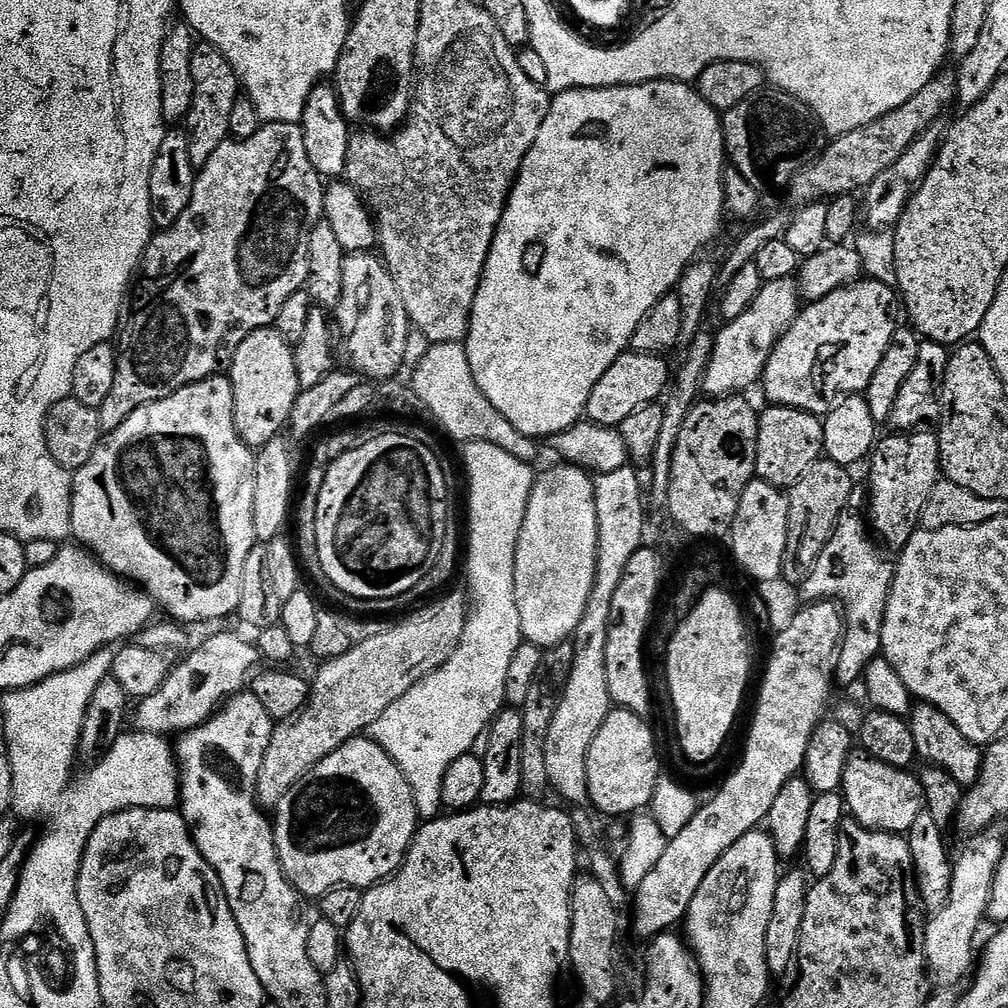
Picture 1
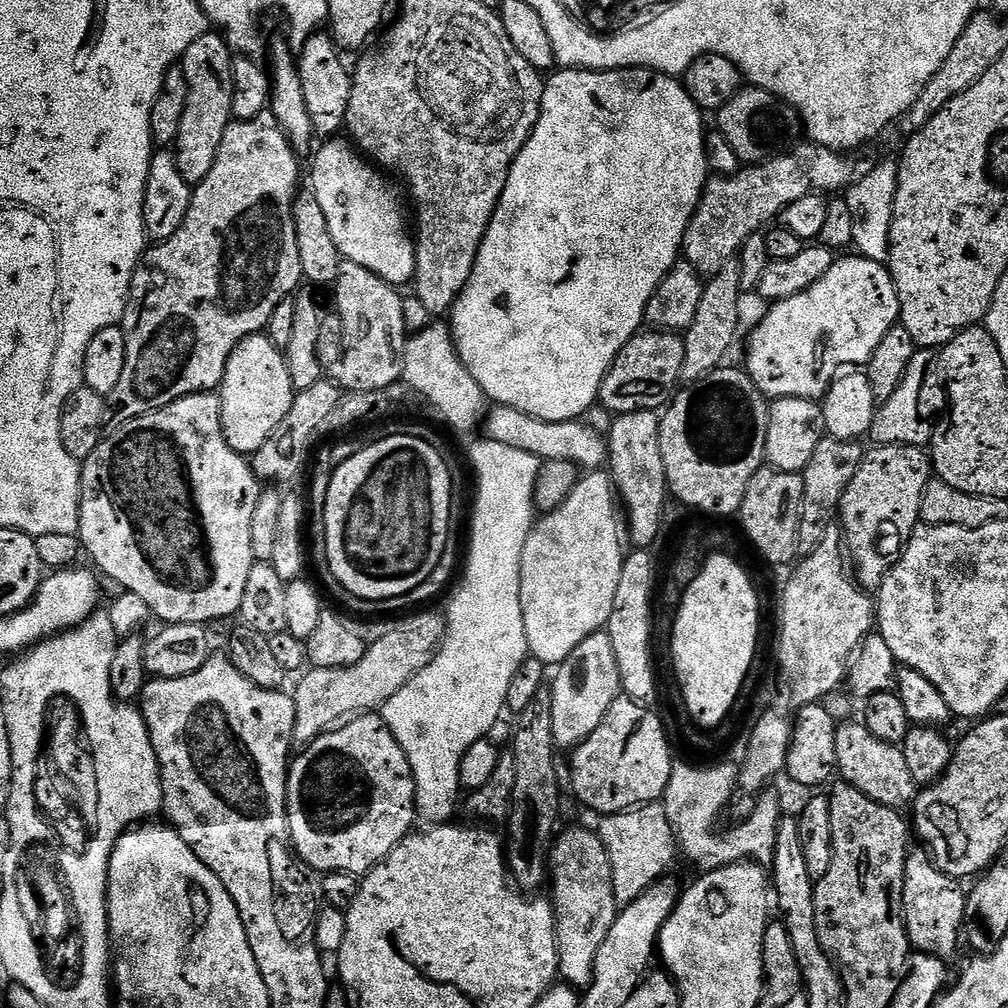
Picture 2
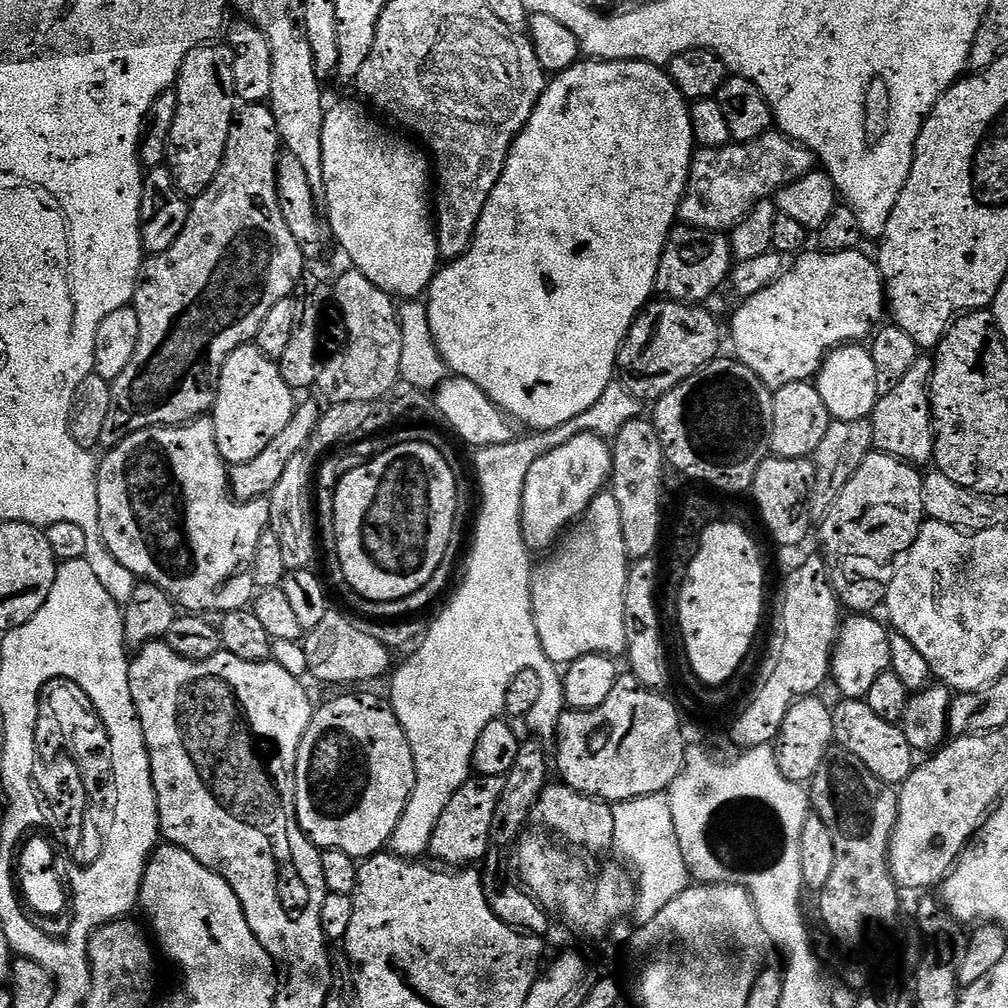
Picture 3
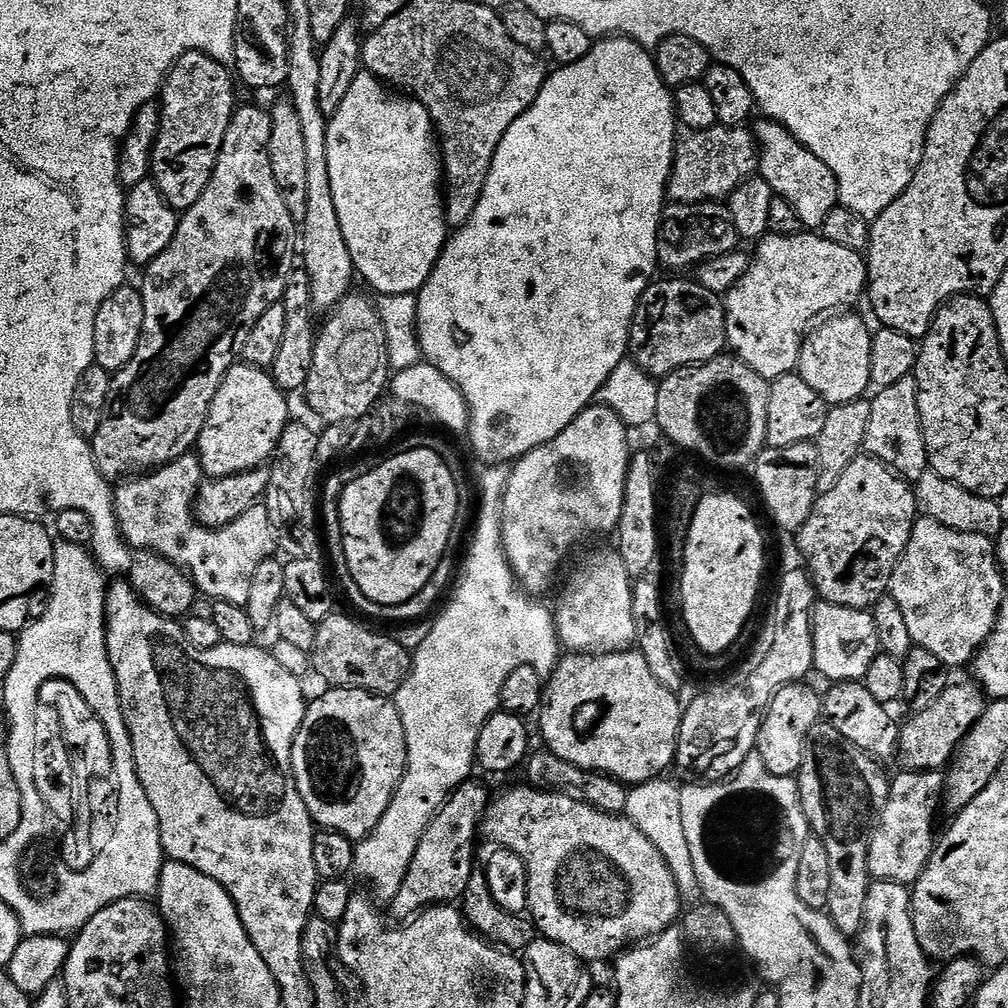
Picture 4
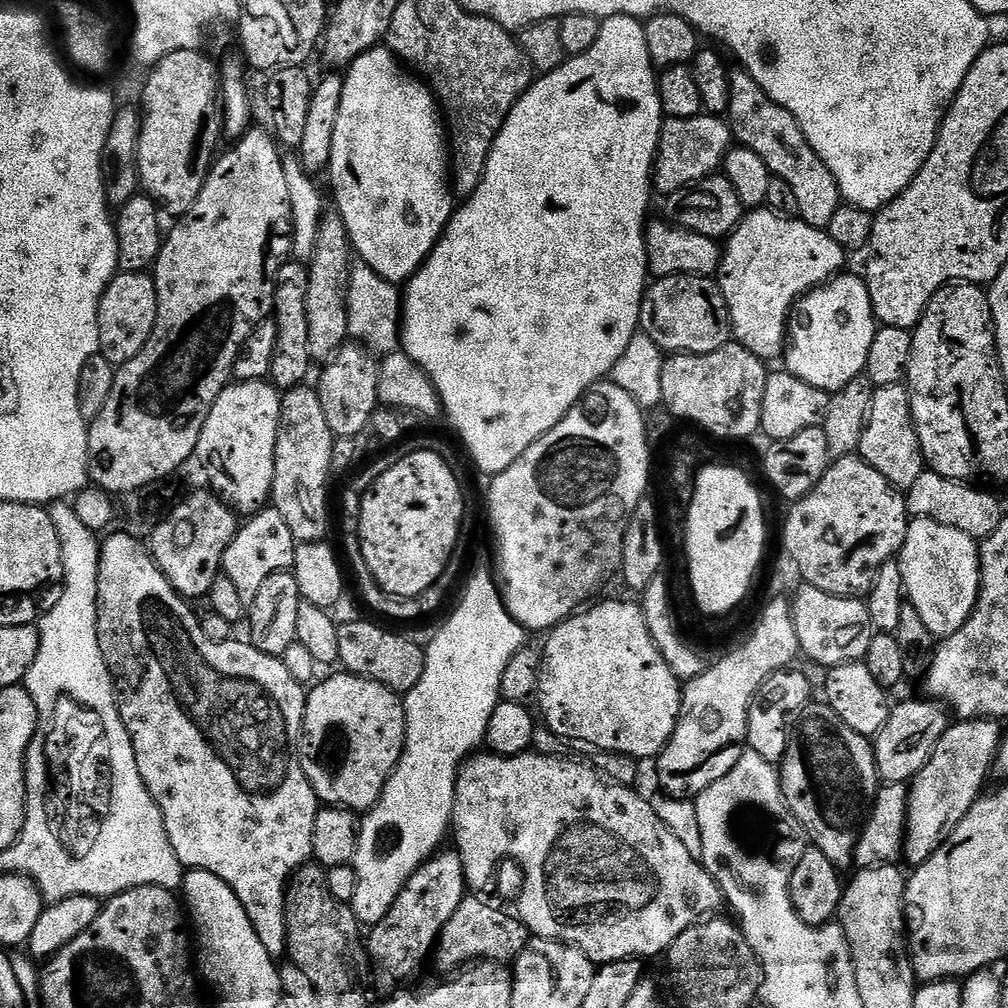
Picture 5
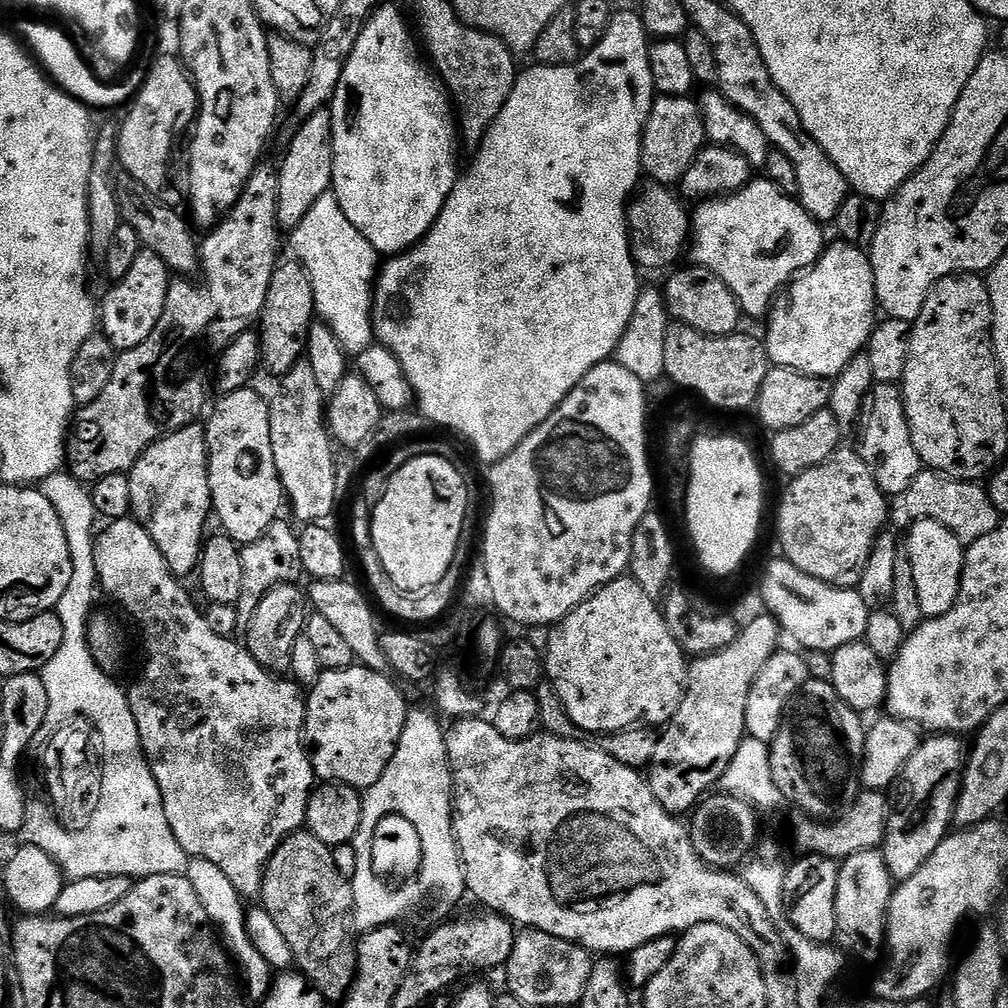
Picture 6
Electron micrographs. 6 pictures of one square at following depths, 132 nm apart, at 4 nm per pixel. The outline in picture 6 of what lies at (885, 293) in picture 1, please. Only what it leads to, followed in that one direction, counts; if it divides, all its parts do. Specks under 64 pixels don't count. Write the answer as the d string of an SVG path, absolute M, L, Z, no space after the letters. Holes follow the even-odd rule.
M753 178L745 188L739 188L730 196L722 196L706 200L695 205L696 213L693 211L690 216L690 252L692 248L691 263L698 268L705 268L710 270L718 278L722 278L722 282L727 286L734 298L740 303L740 311L745 317L748 316L764 316L768 312L768 307L772 304L772 299L779 294L780 291L785 291L786 285L793 278L805 273L817 260L820 259L821 252L826 247L826 239L824 240L824 232L821 225L814 217L811 216L800 204L799 199L787 196L778 185L772 180L760 180L760 178Z

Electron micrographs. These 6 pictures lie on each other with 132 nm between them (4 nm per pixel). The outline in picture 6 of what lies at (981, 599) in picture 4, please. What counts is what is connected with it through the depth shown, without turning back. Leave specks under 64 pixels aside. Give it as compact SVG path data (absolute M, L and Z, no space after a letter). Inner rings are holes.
M917 519L915 523L908 532L906 551L910 558L910 570L914 570L918 602L922 602L922 614L925 618L941 616L956 605L960 596L966 548L949 528L938 522Z

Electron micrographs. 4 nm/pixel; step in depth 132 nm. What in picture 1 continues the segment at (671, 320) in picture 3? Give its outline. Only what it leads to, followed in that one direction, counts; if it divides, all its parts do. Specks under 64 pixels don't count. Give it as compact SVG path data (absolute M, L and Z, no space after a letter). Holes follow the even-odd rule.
M623 352L614 366L610 366L610 370L598 378L598 386L590 390L587 419L598 426L619 429L623 420L634 414L634 410L643 404L657 403L670 388L670 368L668 372L668 364L664 360L667 359L655 352Z

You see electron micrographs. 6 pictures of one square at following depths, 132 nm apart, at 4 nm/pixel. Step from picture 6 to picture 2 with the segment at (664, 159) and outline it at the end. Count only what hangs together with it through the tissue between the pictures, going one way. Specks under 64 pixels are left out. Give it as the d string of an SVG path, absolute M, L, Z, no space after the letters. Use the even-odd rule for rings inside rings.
M800 142L787 154L771 156L769 160L763 160L760 164L749 164L741 167L740 171L733 176L713 175L704 187L704 193L700 204L696 208L694 218L684 235L684 246L682 249L683 259L690 266L700 271L701 276L710 278L726 266L726 262L737 259L740 249L744 247L746 238L750 238L755 232L761 231L765 226L771 225L779 217L790 202L798 202L798 198L806 198L813 194L839 193L847 189L853 183L852 164L845 153L811 142Z

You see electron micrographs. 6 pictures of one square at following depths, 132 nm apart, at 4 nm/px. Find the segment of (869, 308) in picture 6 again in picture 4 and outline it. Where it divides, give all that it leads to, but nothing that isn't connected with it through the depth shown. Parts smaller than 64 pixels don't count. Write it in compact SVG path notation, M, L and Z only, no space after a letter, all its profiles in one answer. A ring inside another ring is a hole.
M836 314L825 319L823 321L825 324L821 328L813 327L805 335L804 345L800 347L798 374L806 382L810 382L810 386L814 386L818 394L822 394L822 398L829 406L861 399L867 393L864 391L869 391L872 382L870 378L872 332L864 329L864 324L858 317L840 315L844 314Z

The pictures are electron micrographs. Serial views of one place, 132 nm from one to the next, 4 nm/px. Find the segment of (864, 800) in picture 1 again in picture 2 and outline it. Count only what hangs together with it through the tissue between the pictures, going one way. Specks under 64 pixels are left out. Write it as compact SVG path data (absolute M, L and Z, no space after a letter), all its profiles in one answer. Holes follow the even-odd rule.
M851 718L837 723L834 750L839 775L844 775L841 776L843 783L862 790L866 798L874 798L874 802L897 810L907 809L915 801L918 786L914 778L910 778L903 747L882 742L882 738L874 738L874 734L870 734L859 719Z

